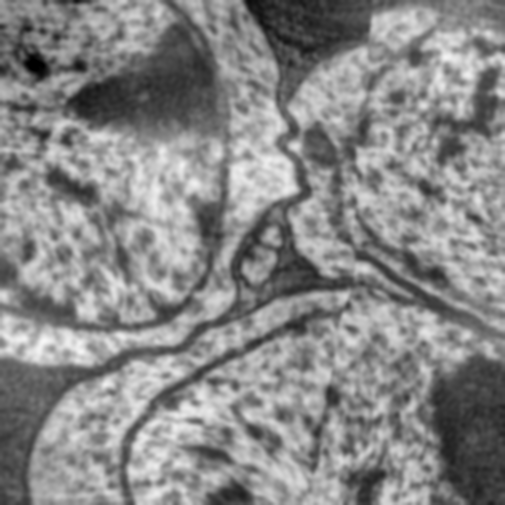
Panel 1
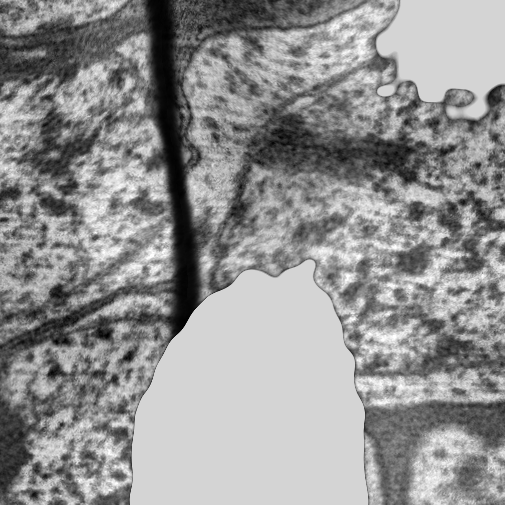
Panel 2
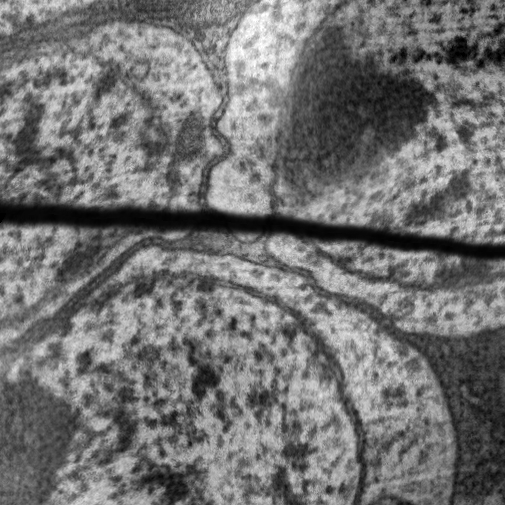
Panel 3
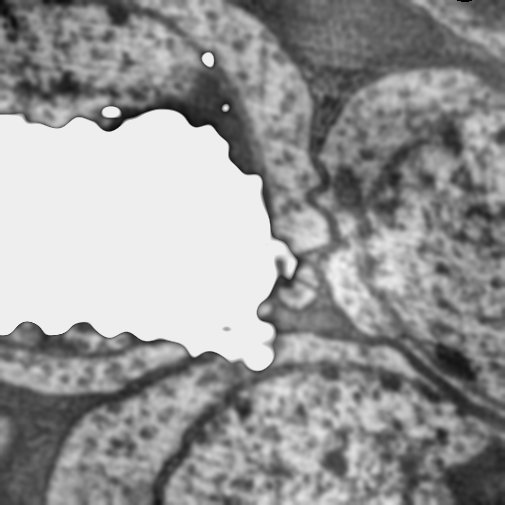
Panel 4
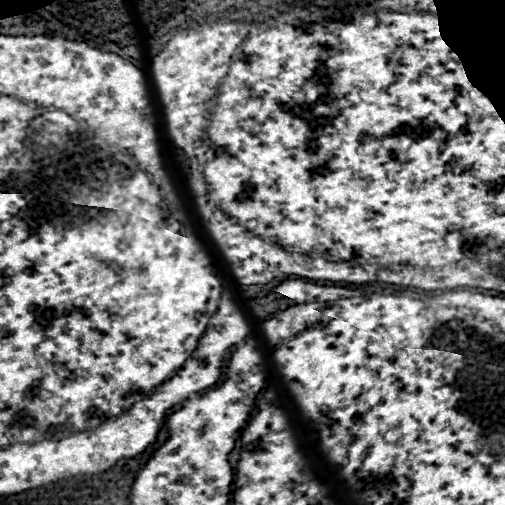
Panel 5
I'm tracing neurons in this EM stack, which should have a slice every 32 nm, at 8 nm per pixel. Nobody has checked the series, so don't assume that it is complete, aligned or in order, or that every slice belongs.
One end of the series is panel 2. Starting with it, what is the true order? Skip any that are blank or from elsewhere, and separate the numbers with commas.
2, 5, 1, 3, 4

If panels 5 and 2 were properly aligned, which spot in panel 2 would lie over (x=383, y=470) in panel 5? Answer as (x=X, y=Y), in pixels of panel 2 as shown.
(x=104, y=494)

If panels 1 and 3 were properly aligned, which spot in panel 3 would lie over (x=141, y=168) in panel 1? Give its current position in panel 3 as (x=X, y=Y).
(x=359, y=204)

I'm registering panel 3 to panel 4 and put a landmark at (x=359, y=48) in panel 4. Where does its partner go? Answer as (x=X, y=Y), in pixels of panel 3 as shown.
(x=191, y=2)

